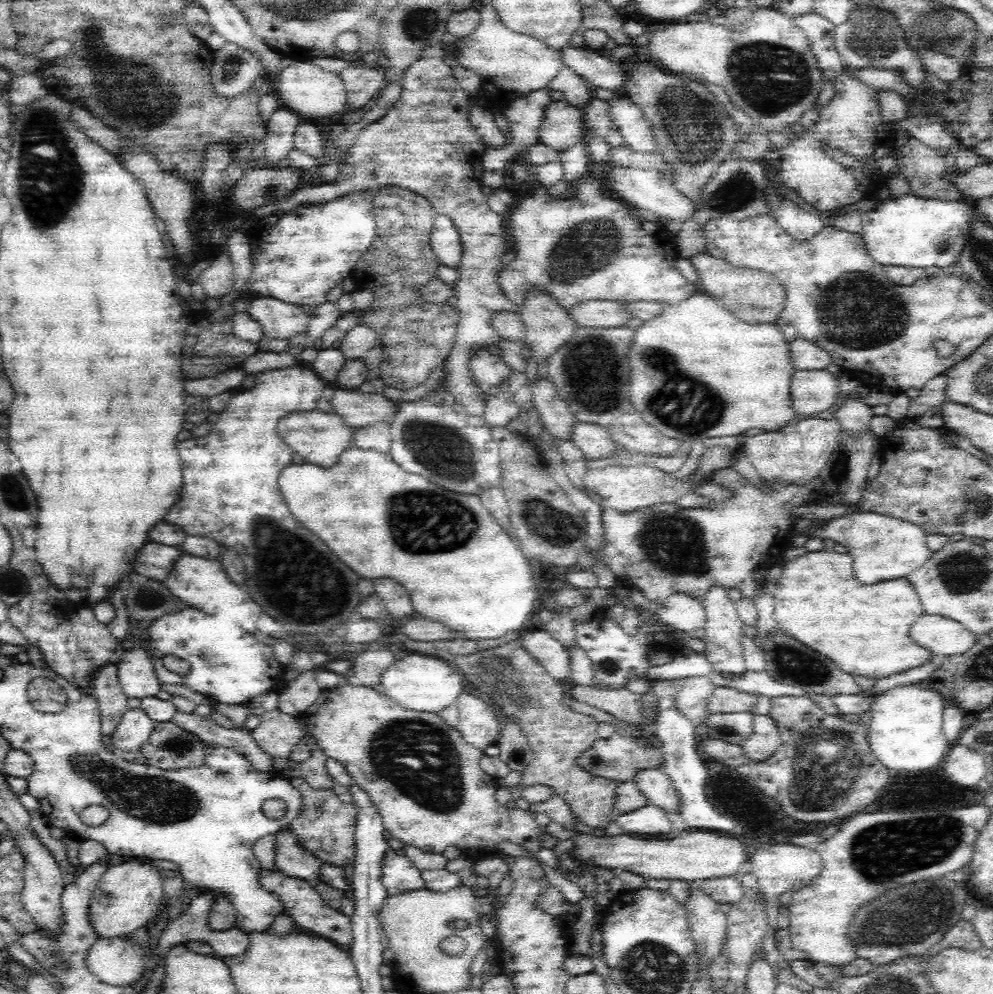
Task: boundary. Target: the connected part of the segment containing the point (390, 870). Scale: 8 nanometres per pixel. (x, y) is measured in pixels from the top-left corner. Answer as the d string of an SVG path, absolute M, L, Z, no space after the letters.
M396 850L386 852L381 871L380 879L389 897L425 888L420 869Z

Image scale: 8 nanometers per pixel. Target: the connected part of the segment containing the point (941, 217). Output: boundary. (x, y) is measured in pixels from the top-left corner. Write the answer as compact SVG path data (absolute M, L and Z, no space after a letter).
M907 195L879 201L869 212L862 213L861 235L869 255L884 266L925 269L928 266L946 268L960 258L972 233L968 222L970 206L966 198L958 201L917 198Z

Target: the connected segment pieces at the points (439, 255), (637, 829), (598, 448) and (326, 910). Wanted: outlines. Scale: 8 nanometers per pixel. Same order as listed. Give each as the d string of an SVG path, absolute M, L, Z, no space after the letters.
M437 213L435 216L430 234L430 247L440 265L456 268L460 264L462 256L460 233L448 215Z
M647 805L628 814L620 814L616 824L626 834L666 834L670 832L672 823L665 811L658 806Z
M577 421L570 439L587 461L608 458L618 452L616 442L611 439L607 428L597 424Z
M277 868L274 870L260 870L258 881L268 892L274 893L280 899L282 914L288 915L298 927L316 935L322 935L329 941L348 950L352 944L353 932L351 929L351 918L340 910L334 910L326 904L326 901L314 890L311 881L292 878L282 874Z

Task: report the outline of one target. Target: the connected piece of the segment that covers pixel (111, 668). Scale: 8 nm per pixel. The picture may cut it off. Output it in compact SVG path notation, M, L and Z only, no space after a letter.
M115 660L103 667L98 673L92 674L88 693L94 695L100 709L100 730L102 735L110 736L120 724L128 711L127 696L122 690L117 675Z

